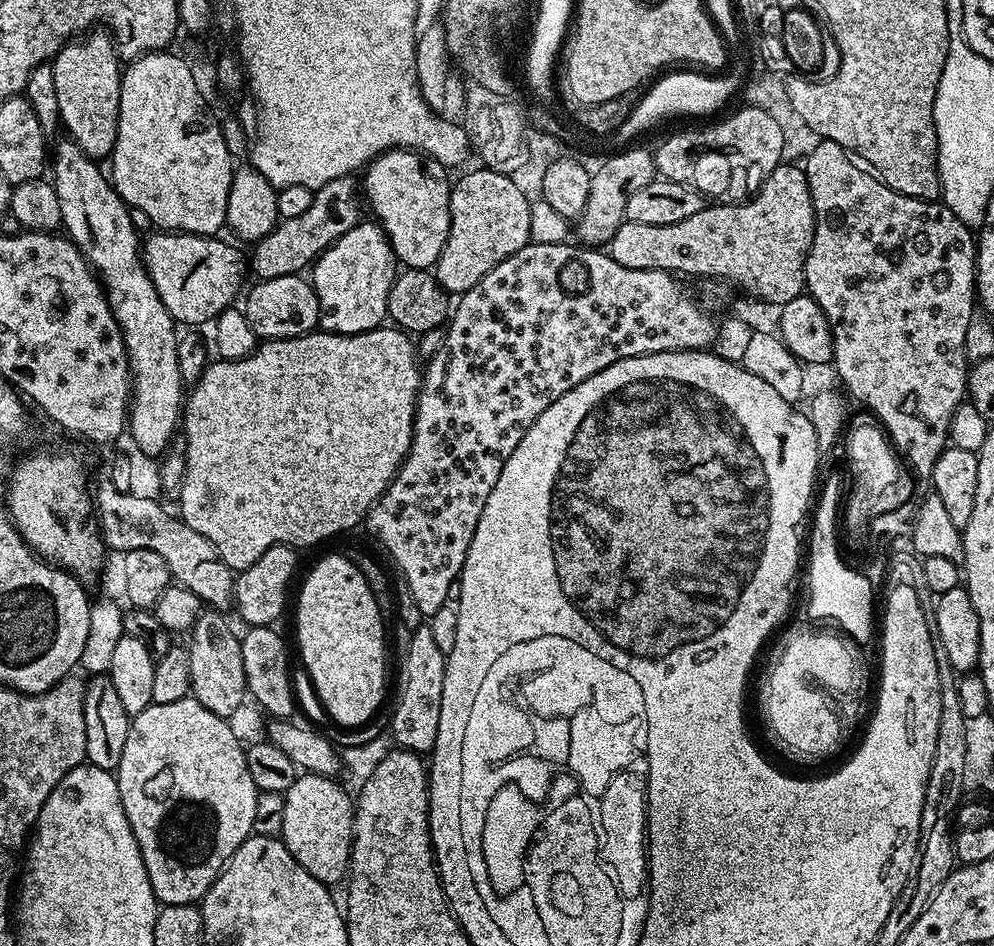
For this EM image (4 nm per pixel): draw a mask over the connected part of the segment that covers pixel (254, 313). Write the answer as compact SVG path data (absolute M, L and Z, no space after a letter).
M303 275L279 276L260 280L252 289L247 289L242 300L242 311L257 337L264 340L285 340L303 336L305 332L317 331L320 323L320 303L316 291Z

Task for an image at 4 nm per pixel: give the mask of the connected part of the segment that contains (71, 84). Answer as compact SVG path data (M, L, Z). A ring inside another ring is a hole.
M92 30L73 38L51 61L54 91L58 94L60 123L67 139L73 140L91 158L111 157L118 134L122 61L107 31Z

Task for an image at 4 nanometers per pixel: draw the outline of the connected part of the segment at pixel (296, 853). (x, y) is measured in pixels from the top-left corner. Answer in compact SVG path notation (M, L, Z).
M304 772L297 775L296 781L288 787L284 793L286 811L282 818L282 830L280 836L284 845L290 850L290 854L302 866L302 870L309 872L318 882L335 886L343 881L348 874L348 861L352 859L352 813L354 800L351 795L347 796L336 785L337 781L331 776L319 776L313 772Z

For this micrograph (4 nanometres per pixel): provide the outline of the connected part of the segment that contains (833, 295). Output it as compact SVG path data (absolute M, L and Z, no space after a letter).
M821 140L811 154L803 161L802 167L808 185L810 186L810 198L814 202L814 214L816 225L814 226L814 242L806 258L804 267L804 287L807 295L822 306L826 318L830 322L832 341L834 342L834 354L832 364L844 383L843 391L849 397L860 403L861 409L867 410L876 417L880 428L887 433L888 439L895 447L897 453L902 454L903 459L909 460L911 471L917 477L931 477L938 458L949 447L949 432L951 419L960 404L965 403L968 391L968 373L970 361L964 352L966 346L966 326L970 326L974 315L974 305L977 303L976 295L976 240L973 229L965 226L959 218L951 212L943 202L919 200L913 196L907 196L896 192L890 186L886 186L879 176L873 174L867 167L861 166L849 153L845 152L838 142Z

